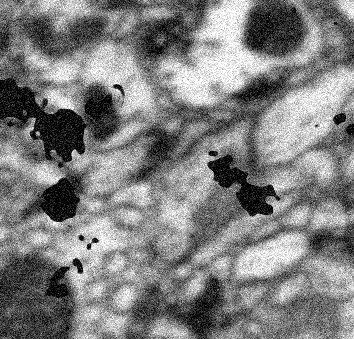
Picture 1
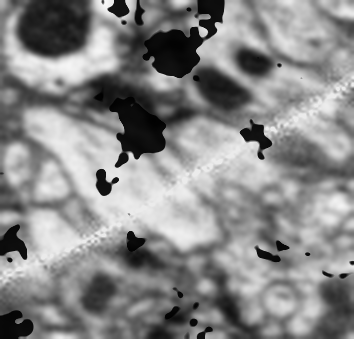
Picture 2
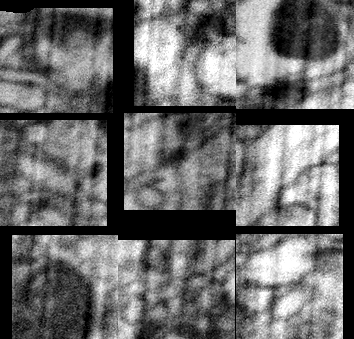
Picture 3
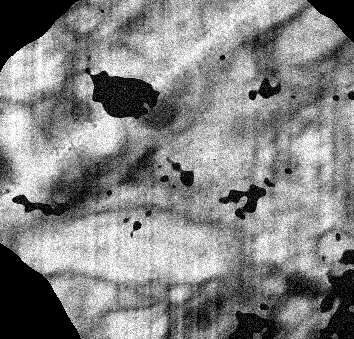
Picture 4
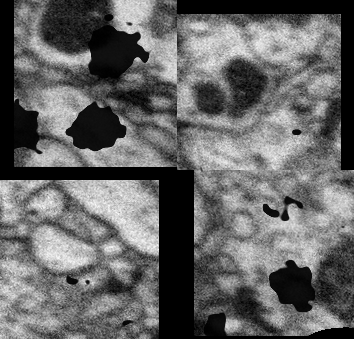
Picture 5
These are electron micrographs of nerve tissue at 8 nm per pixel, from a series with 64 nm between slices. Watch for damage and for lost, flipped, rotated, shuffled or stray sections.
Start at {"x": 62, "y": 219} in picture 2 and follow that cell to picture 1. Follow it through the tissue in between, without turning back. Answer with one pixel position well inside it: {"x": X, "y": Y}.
{"x": 277, "y": 256}

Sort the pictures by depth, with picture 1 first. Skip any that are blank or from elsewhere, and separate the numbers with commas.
1, 3, 5, 4, 2

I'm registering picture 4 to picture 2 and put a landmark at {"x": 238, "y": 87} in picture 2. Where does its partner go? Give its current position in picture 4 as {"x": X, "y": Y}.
{"x": 164, "y": 94}

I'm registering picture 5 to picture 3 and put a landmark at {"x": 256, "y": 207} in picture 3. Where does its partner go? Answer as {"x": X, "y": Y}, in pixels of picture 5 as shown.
{"x": 87, "y": 192}

